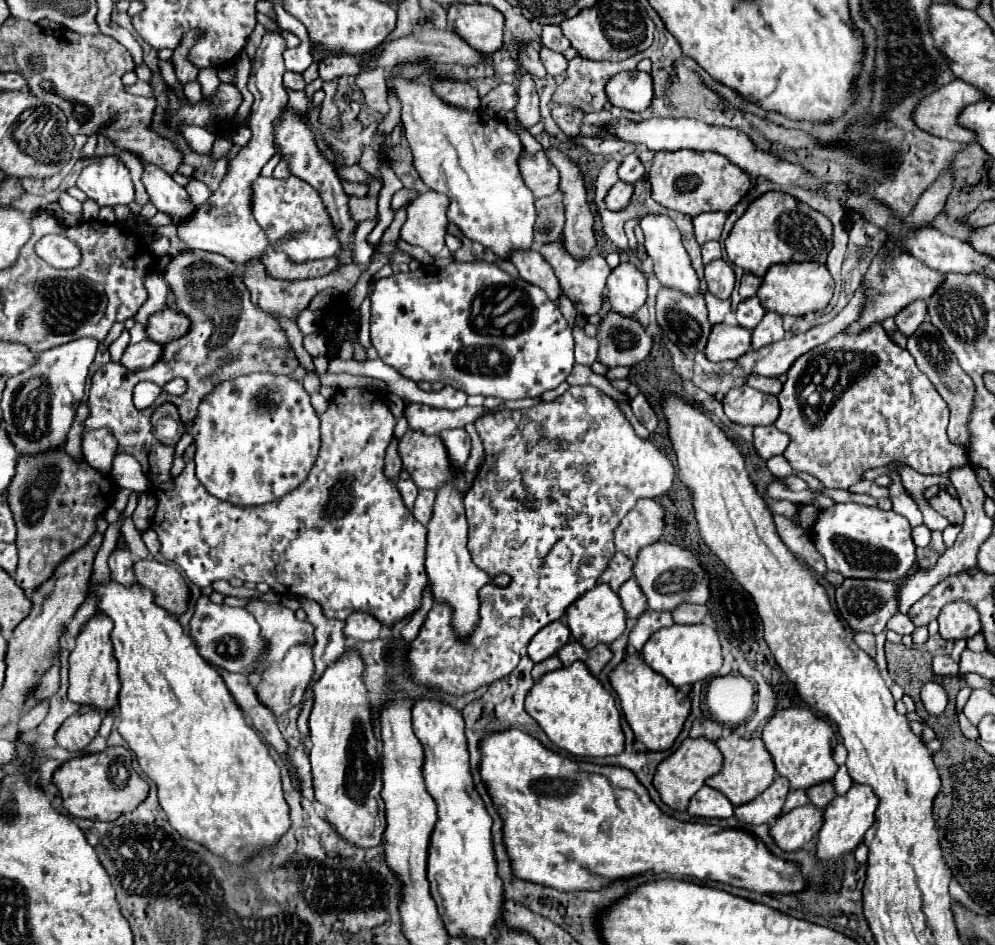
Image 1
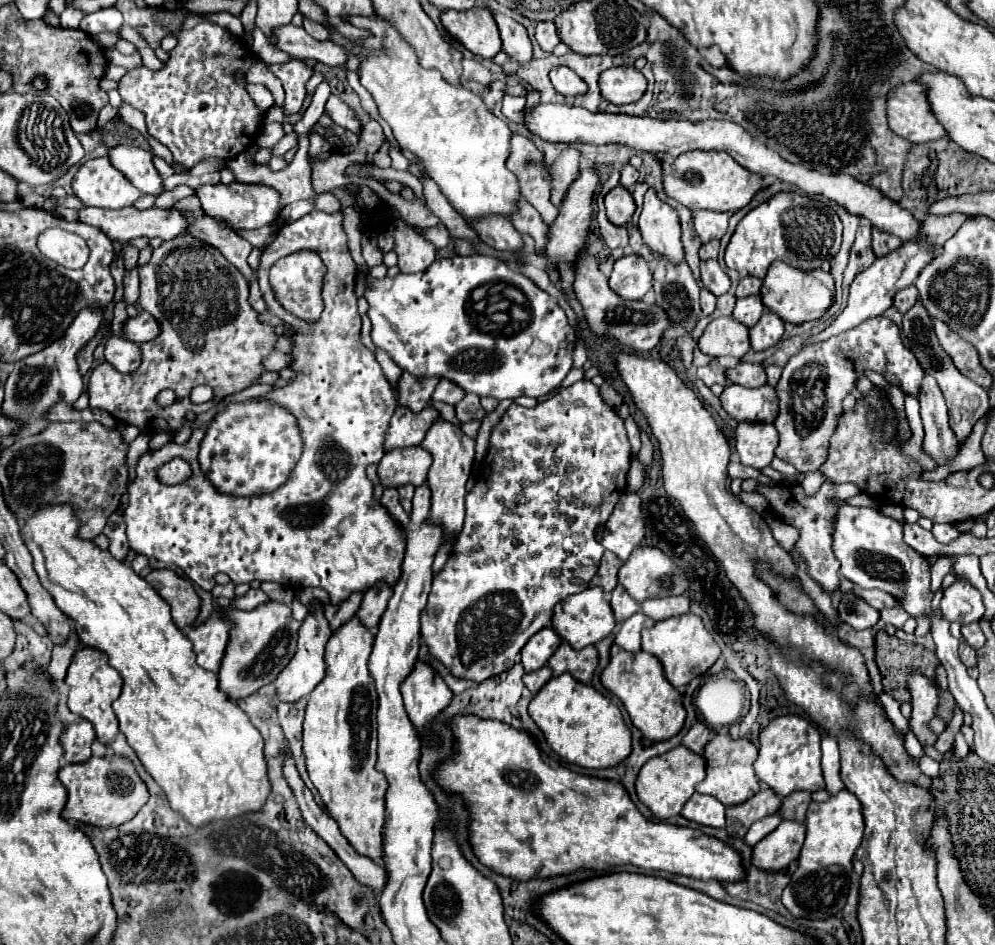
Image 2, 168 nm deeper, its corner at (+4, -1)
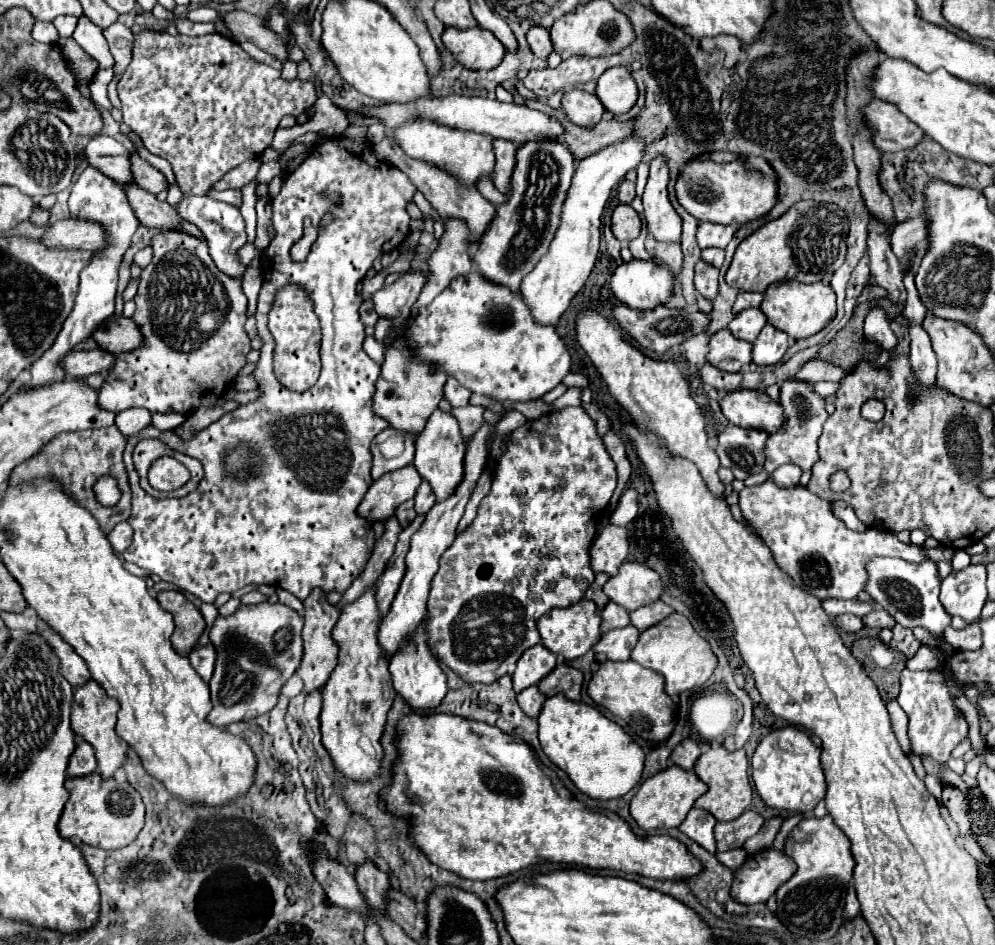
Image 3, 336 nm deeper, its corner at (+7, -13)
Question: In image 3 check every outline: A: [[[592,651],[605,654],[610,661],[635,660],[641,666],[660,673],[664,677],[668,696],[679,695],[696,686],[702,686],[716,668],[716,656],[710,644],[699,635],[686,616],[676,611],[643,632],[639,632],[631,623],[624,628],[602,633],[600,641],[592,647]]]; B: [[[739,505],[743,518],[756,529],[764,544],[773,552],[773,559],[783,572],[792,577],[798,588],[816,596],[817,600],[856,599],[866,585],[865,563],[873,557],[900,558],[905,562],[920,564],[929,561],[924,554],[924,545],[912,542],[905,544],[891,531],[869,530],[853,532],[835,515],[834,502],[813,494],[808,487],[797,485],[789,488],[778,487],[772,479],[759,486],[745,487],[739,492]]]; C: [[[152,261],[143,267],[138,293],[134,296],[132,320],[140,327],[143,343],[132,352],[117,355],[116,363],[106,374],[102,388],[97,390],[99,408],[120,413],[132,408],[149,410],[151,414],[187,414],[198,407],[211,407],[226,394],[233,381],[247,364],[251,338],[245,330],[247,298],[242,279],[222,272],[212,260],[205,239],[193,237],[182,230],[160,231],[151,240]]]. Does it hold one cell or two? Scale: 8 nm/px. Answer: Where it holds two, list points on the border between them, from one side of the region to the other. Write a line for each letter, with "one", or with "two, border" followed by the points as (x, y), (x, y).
A: two, border (641, 632), (635, 646), (631, 650), (631, 659)
B: one
C: one

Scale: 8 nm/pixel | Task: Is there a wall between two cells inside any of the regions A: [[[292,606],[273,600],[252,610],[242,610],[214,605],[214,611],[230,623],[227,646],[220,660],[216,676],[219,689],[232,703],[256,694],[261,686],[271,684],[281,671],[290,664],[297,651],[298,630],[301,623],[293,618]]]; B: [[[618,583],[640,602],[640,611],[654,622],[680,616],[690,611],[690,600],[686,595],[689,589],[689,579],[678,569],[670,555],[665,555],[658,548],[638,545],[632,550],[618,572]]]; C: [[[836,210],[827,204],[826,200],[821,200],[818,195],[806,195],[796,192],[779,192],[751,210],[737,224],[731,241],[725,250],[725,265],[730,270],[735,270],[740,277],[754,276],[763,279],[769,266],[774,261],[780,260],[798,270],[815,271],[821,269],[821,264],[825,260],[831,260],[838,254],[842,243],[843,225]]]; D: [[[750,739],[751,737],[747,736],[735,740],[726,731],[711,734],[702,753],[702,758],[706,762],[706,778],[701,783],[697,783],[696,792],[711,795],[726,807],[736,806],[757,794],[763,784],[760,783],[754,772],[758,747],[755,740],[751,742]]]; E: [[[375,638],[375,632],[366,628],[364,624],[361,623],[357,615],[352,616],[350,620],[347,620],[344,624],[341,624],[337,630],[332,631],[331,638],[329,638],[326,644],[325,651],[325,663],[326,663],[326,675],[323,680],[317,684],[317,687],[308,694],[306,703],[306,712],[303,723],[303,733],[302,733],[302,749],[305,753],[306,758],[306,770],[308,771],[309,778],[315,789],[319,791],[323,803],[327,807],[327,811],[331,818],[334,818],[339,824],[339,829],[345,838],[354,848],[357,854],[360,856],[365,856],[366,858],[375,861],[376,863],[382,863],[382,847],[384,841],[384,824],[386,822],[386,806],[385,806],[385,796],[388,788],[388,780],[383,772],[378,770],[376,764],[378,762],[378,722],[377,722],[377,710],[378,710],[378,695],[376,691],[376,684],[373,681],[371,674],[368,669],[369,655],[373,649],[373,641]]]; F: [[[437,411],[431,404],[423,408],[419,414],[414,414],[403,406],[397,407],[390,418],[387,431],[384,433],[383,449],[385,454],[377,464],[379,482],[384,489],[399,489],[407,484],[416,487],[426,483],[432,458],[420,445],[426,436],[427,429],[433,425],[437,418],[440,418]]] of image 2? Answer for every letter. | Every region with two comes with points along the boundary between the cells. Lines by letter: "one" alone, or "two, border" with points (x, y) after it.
A: one
B: two, border (685, 593), (653, 597), (640, 602)
C: one
D: one
E: one
F: two, border (419, 445), (396, 447), (385, 453)

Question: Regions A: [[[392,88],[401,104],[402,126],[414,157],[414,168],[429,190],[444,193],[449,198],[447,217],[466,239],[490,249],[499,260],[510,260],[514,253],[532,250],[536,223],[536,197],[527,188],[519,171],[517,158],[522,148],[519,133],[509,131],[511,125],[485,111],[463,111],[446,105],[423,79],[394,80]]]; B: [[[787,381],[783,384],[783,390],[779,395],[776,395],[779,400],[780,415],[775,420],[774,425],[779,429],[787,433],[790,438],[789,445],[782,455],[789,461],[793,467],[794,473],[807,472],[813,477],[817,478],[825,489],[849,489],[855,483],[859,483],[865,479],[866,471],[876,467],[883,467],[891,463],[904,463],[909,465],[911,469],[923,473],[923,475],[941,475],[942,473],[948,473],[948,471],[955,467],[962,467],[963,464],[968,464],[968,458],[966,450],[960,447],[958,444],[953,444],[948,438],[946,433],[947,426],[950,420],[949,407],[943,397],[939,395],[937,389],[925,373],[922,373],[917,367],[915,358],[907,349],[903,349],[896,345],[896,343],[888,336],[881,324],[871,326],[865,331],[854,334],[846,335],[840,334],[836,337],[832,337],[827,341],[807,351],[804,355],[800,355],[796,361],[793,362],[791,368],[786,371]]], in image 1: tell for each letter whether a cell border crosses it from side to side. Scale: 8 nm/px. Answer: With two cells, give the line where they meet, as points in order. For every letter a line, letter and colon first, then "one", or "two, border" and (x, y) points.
A: one
B: one

